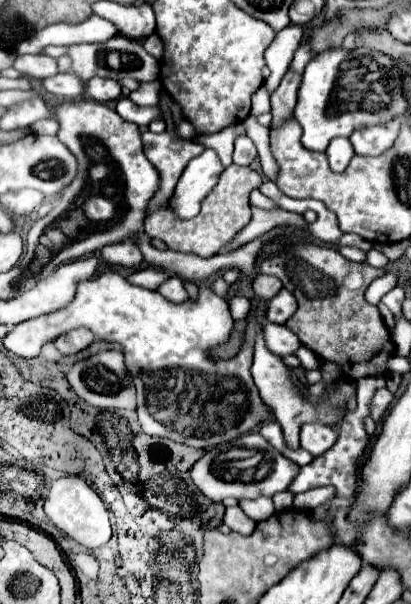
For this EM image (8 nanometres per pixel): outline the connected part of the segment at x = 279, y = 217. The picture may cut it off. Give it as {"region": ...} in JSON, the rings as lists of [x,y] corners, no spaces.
{"region":[[[251,206],[253,210],[253,220],[251,224],[247,224],[234,238],[233,242],[226,247],[225,251],[235,250],[243,244],[250,242],[257,236],[263,236],[265,232],[269,232],[271,228],[277,226],[295,226],[295,228],[303,228],[307,230],[307,222],[303,216],[281,210],[281,208],[273,208],[273,210],[263,210],[257,206]]]}

